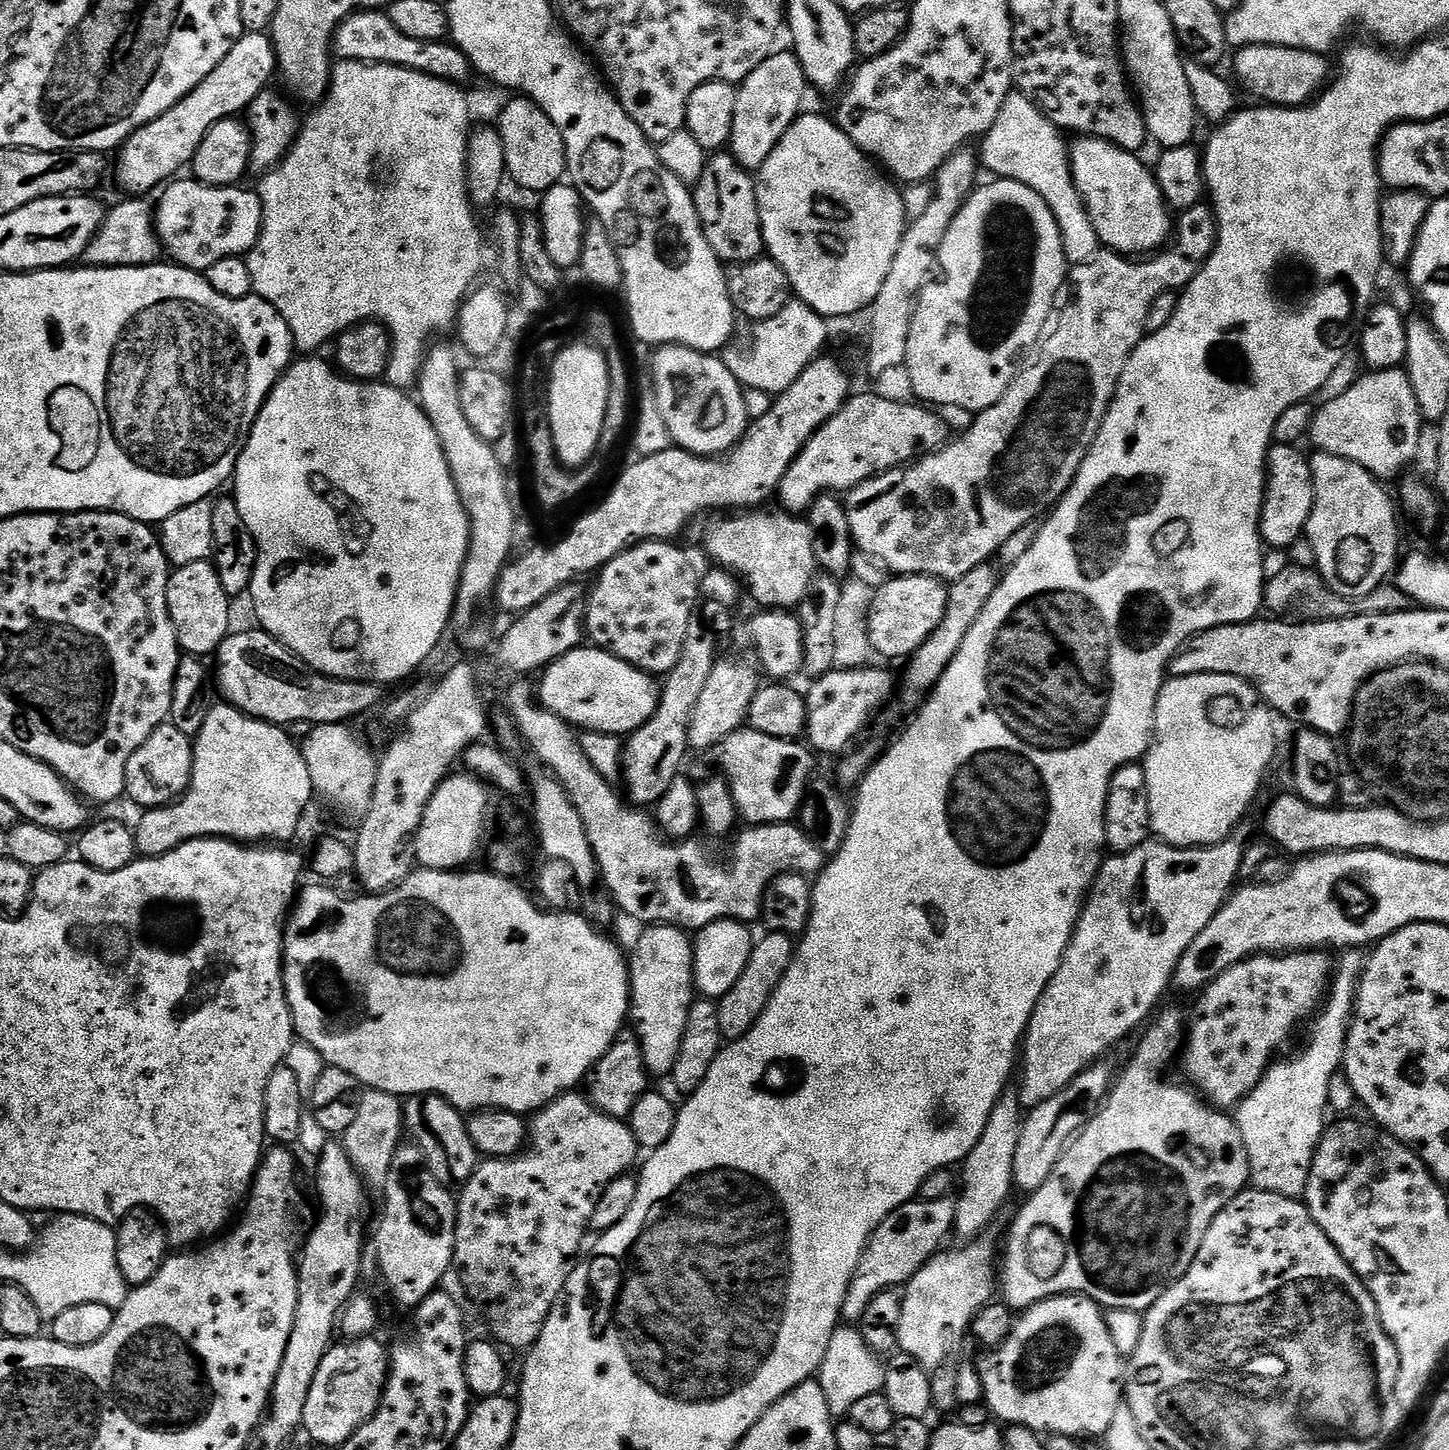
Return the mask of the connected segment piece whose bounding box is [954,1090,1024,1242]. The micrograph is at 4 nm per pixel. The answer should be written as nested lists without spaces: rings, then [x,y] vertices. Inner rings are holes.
[[[1006,1090],[991,1111],[978,1146],[963,1161],[962,1194],[956,1200],[954,1226],[955,1235],[960,1236],[961,1241],[971,1242],[979,1239],[1007,1200],[1010,1190],[1013,1191],[1014,1155],[1018,1148],[1023,1117],[1024,1107],[1020,1102],[1019,1093]]]

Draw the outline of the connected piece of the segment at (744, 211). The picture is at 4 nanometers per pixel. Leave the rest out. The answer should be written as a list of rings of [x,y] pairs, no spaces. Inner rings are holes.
[[[727,151],[709,155],[708,164],[702,170],[702,178],[694,185],[694,199],[706,242],[710,242],[714,254],[725,265],[748,264],[765,255],[764,231],[753,173],[745,171]]]

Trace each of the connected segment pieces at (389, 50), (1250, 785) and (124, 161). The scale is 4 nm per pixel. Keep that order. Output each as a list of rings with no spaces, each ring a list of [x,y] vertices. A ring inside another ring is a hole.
[[[357,10],[336,27],[334,33],[334,52],[340,60],[363,60],[369,64],[397,64],[400,68],[412,68],[416,72],[425,72],[449,84],[464,86],[474,69],[461,48],[451,42],[435,40],[422,42],[402,34],[394,22],[390,22],[387,11]]]
[[[1194,674],[1193,676],[1178,676],[1169,679],[1160,689],[1160,697],[1156,703],[1156,730],[1152,747],[1142,763],[1146,770],[1146,790],[1150,798],[1150,818],[1152,831],[1163,843],[1173,844],[1175,848],[1209,848],[1211,844],[1221,844],[1226,837],[1241,823],[1240,820],[1248,812],[1252,799],[1260,792],[1260,783],[1264,780],[1264,771],[1272,764],[1276,756],[1276,724],[1274,713],[1255,688],[1242,678],[1234,678],[1230,674]]]
[[[245,32],[244,37],[206,74],[206,78],[186,98],[182,98],[166,114],[154,118],[154,122],[146,122],[119,149],[116,160],[116,176],[128,194],[148,194],[151,188],[159,189],[167,185],[180,172],[191,165],[198,146],[202,146],[202,138],[218,122],[241,115],[252,104],[260,92],[269,87],[268,84],[278,72],[276,51],[272,46],[271,35],[263,32]]]

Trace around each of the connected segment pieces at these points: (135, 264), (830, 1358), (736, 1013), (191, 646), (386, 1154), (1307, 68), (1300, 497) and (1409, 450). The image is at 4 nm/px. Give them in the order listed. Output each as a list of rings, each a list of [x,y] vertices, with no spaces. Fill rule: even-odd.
[[[124,198],[121,204],[116,204],[107,209],[104,214],[102,226],[84,251],[83,263],[89,268],[145,268],[148,264],[155,264],[161,259],[162,249],[160,238],[156,234],[154,208],[144,198]]]
[[[856,1326],[837,1327],[830,1338],[830,1346],[826,1346],[826,1358],[820,1364],[818,1383],[826,1394],[833,1417],[847,1417],[848,1411],[858,1402],[870,1398],[870,1394],[881,1391],[884,1386],[885,1365],[880,1364],[881,1357],[872,1352],[866,1344],[866,1338]]]
[[[768,932],[761,940],[759,937],[753,943],[750,962],[746,962],[746,970],[742,970],[742,978],[738,978],[732,989],[718,1000],[720,1035],[725,1041],[740,1040],[756,1025],[762,1010],[766,1010],[766,1002],[770,1002],[778,982],[786,974],[792,961],[793,951],[793,937],[781,932]]]
[[[203,560],[176,568],[168,578],[168,609],[174,622],[181,653],[201,658],[211,657],[228,637],[232,624],[230,597],[222,590],[215,563]]]
[[[365,1089],[360,1096],[357,1117],[354,1118],[353,1125],[343,1133],[342,1143],[353,1166],[358,1170],[360,1179],[371,1191],[383,1191],[390,1162],[393,1161],[403,1136],[404,1115],[401,1099],[386,1091]]]
[[[1245,44],[1235,49],[1236,57],[1232,60],[1232,68],[1236,71],[1236,80],[1252,96],[1257,96],[1257,101],[1268,106],[1282,108],[1298,108],[1320,95],[1322,89],[1329,83],[1328,59],[1323,52],[1311,52],[1305,48],[1291,48],[1277,44]]]
[[[1276,444],[1269,451],[1266,465],[1266,491],[1260,511],[1260,538],[1269,549],[1288,548],[1296,539],[1305,535],[1308,519],[1314,506],[1312,465],[1299,447]]]
[[[1403,367],[1382,368],[1365,371],[1361,380],[1356,380],[1345,392],[1337,394],[1333,400],[1325,402],[1321,408],[1315,409],[1312,417],[1310,440],[1321,452],[1329,452],[1347,460],[1409,460],[1415,461],[1419,450],[1420,439],[1426,427],[1426,421],[1420,411],[1418,399],[1414,394],[1414,386],[1410,386],[1410,378]]]

